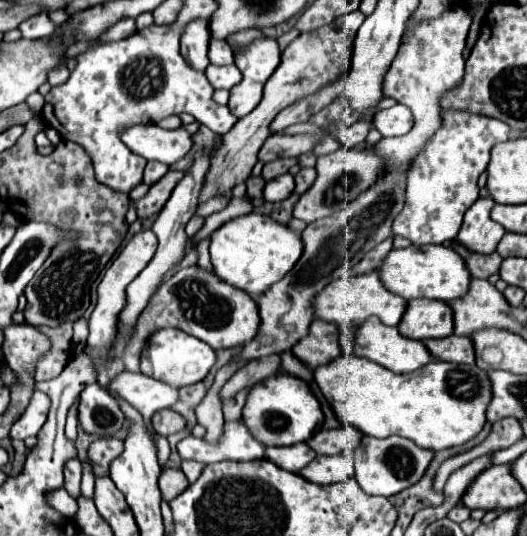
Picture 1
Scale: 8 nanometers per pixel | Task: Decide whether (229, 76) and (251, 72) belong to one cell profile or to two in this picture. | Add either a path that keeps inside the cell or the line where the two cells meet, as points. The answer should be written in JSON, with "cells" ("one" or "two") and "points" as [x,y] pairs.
{"cells":"two","points":[[229,90],[232,89],[232,87],[235,87],[242,80],[241,71],[238,69],[238,67],[236,67],[236,64],[234,64]]}

